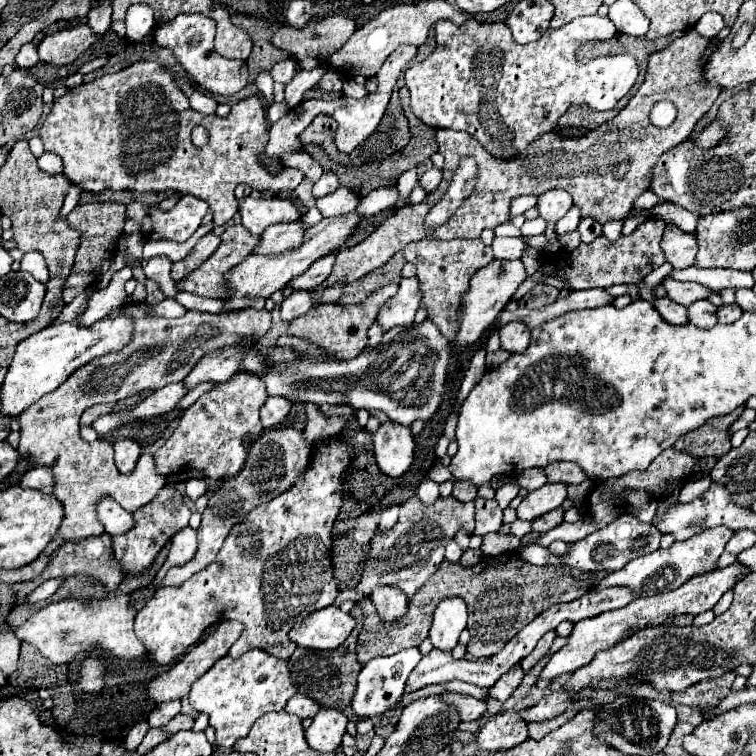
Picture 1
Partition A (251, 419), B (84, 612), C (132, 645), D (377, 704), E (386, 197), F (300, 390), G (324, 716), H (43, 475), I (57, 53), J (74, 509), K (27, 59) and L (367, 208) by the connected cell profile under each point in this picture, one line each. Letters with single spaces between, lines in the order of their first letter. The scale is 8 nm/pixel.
A
B C
D
E L
F
G
H
I
J
K

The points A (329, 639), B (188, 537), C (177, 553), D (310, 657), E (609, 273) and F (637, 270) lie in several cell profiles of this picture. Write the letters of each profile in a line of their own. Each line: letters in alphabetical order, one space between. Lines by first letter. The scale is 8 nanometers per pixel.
A
B C
D
E F

